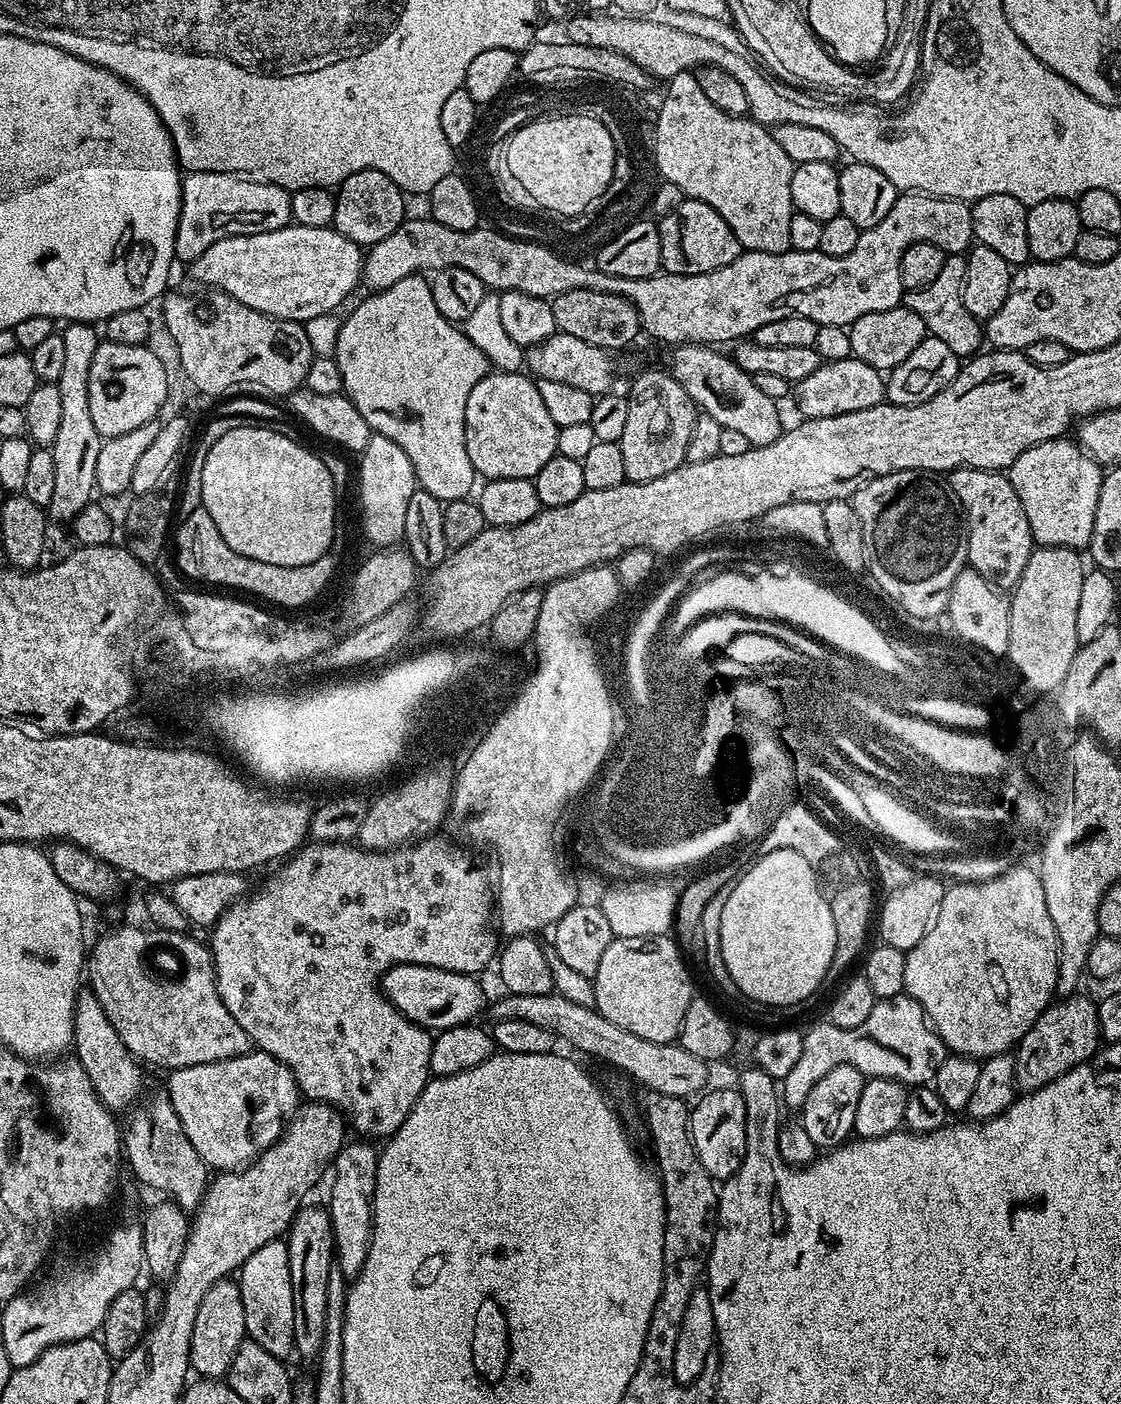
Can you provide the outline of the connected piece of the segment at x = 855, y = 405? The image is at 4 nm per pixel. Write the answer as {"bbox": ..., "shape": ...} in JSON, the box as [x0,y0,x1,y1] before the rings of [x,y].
{"bbox":[794,358,886,420],"shape":[[[849,358],[847,360],[830,360],[821,362],[818,370],[802,382],[794,385],[794,400],[801,417],[817,420],[850,414],[854,410],[866,410],[878,406],[886,400],[886,380],[882,372],[866,362]]]}

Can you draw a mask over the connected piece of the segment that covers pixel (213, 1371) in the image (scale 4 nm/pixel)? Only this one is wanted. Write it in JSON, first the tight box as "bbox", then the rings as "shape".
{"bbox":[190,1278,246,1378],"shape":[[[225,1278],[214,1282],[198,1306],[198,1318],[194,1318],[194,1334],[190,1338],[190,1368],[200,1378],[224,1378],[246,1338],[246,1314],[242,1310],[240,1285],[235,1279]]]}

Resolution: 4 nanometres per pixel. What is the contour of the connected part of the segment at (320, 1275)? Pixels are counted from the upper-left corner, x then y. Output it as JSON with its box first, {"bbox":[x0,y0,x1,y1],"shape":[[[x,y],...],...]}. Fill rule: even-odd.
{"bbox":[286,1204,336,1358],"shape":[[[310,1204],[301,1206],[296,1212],[286,1233],[286,1243],[290,1254],[290,1286],[294,1286],[295,1351],[308,1358],[315,1358],[320,1352],[326,1326],[326,1285],[330,1283],[336,1243],[327,1207],[320,1205],[319,1208],[316,1204]]]}

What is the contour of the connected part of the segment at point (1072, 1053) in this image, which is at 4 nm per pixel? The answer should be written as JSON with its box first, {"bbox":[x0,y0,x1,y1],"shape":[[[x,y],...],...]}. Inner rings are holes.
{"bbox":[1016,995,1102,1093],"shape":[[[1080,995],[1065,996],[1049,1004],[1038,1022],[1034,1022],[1032,1029],[1016,1045],[1016,1082],[1021,1093],[1033,1092],[1054,1082],[1054,1078],[1066,1074],[1100,1051],[1102,1037],[1096,1013],[1097,1001]]]}

